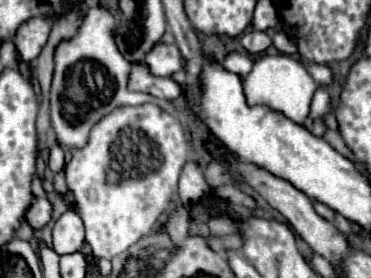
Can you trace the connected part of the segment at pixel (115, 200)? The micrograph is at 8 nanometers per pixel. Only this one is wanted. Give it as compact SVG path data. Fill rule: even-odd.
M157 104L141 106L121 106L115 108L107 118L91 130L89 144L81 150L73 150L71 160L65 164L67 186L73 190L77 208L85 224L85 240L93 248L93 256L111 260L117 254L127 252L139 238L147 236L151 228L159 222L163 212L169 208L173 196L177 194L179 172L191 156L191 142L177 116L165 112Z

